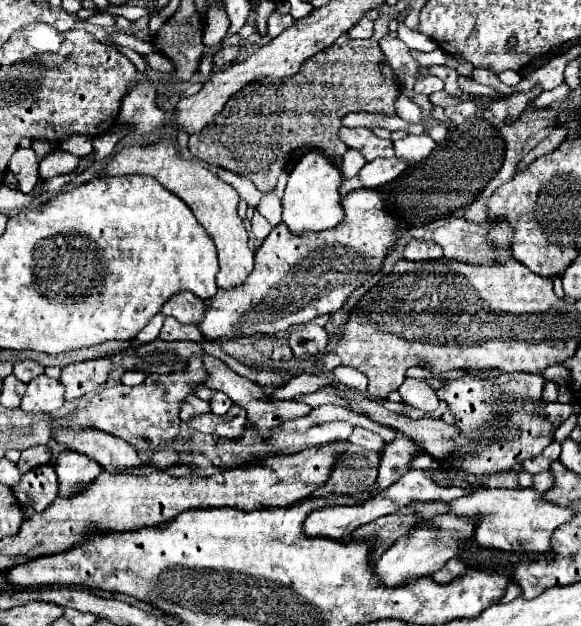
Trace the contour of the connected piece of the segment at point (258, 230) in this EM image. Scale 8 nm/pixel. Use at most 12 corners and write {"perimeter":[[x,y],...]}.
{"perimeter":[[255,212],[251,232],[259,240],[265,240],[273,226],[267,218]]}

